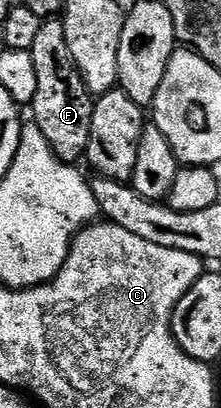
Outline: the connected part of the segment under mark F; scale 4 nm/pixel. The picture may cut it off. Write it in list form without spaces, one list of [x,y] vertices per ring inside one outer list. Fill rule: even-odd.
[[[61,19],[44,20],[36,42],[30,47],[32,62],[36,62],[36,98],[32,105],[32,122],[40,126],[40,134],[48,138],[48,146],[65,164],[77,165],[86,155],[88,134],[92,134],[92,110],[95,97],[84,86],[76,62],[72,62],[72,53],[68,51],[68,42],[64,38],[64,26]]]

